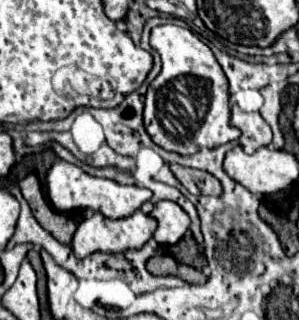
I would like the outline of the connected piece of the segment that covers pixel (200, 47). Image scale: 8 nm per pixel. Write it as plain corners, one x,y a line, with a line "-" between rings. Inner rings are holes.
174,24
154,27
150,45
162,59
162,71
150,83
144,107
144,125
152,141
166,151
194,155
200,147
214,149
238,139
240,129
230,123
228,79
212,49
190,29

